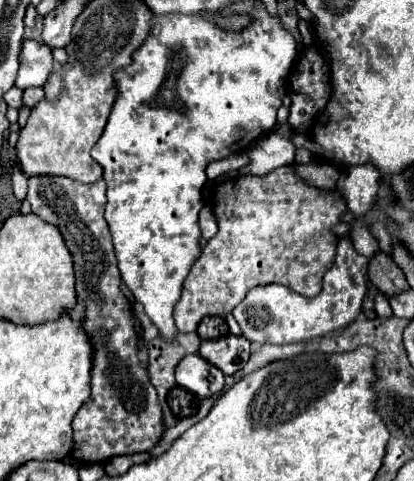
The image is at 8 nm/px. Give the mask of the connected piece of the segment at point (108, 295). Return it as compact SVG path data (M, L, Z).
M64 176L30 178L26 200L32 204L36 216L54 224L64 236L66 248L74 260L76 294L84 300L82 328L94 352L90 370L92 394L72 420L74 446L70 458L78 464L102 464L114 456L148 452L162 440L166 426L162 422L156 388L138 358L138 318L122 292L122 278L116 266L110 230L104 220L106 182L80 184Z

